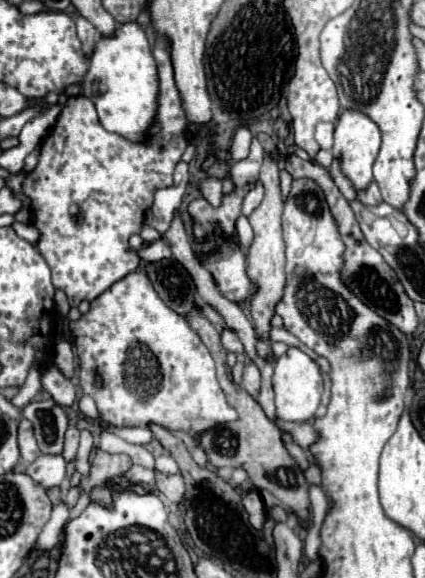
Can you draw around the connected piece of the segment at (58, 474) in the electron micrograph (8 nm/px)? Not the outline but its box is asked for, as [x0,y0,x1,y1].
[25,455,67,489]

